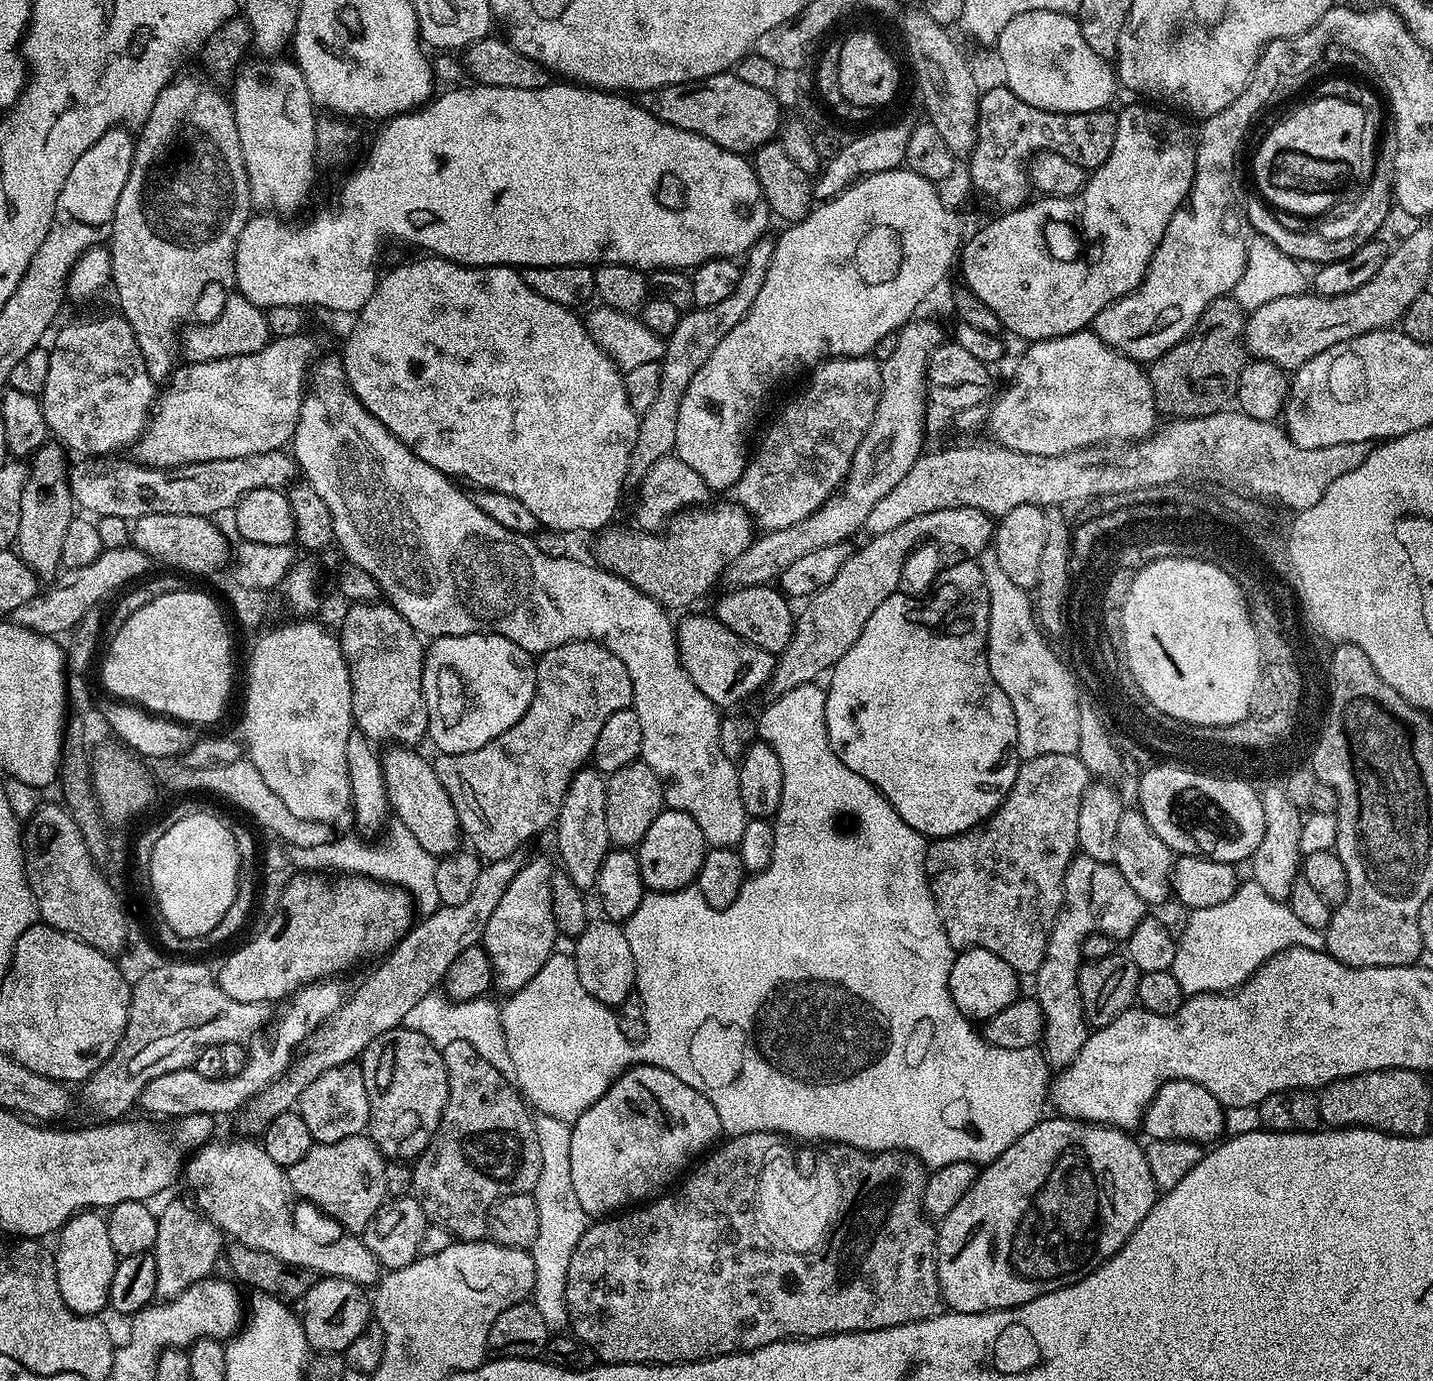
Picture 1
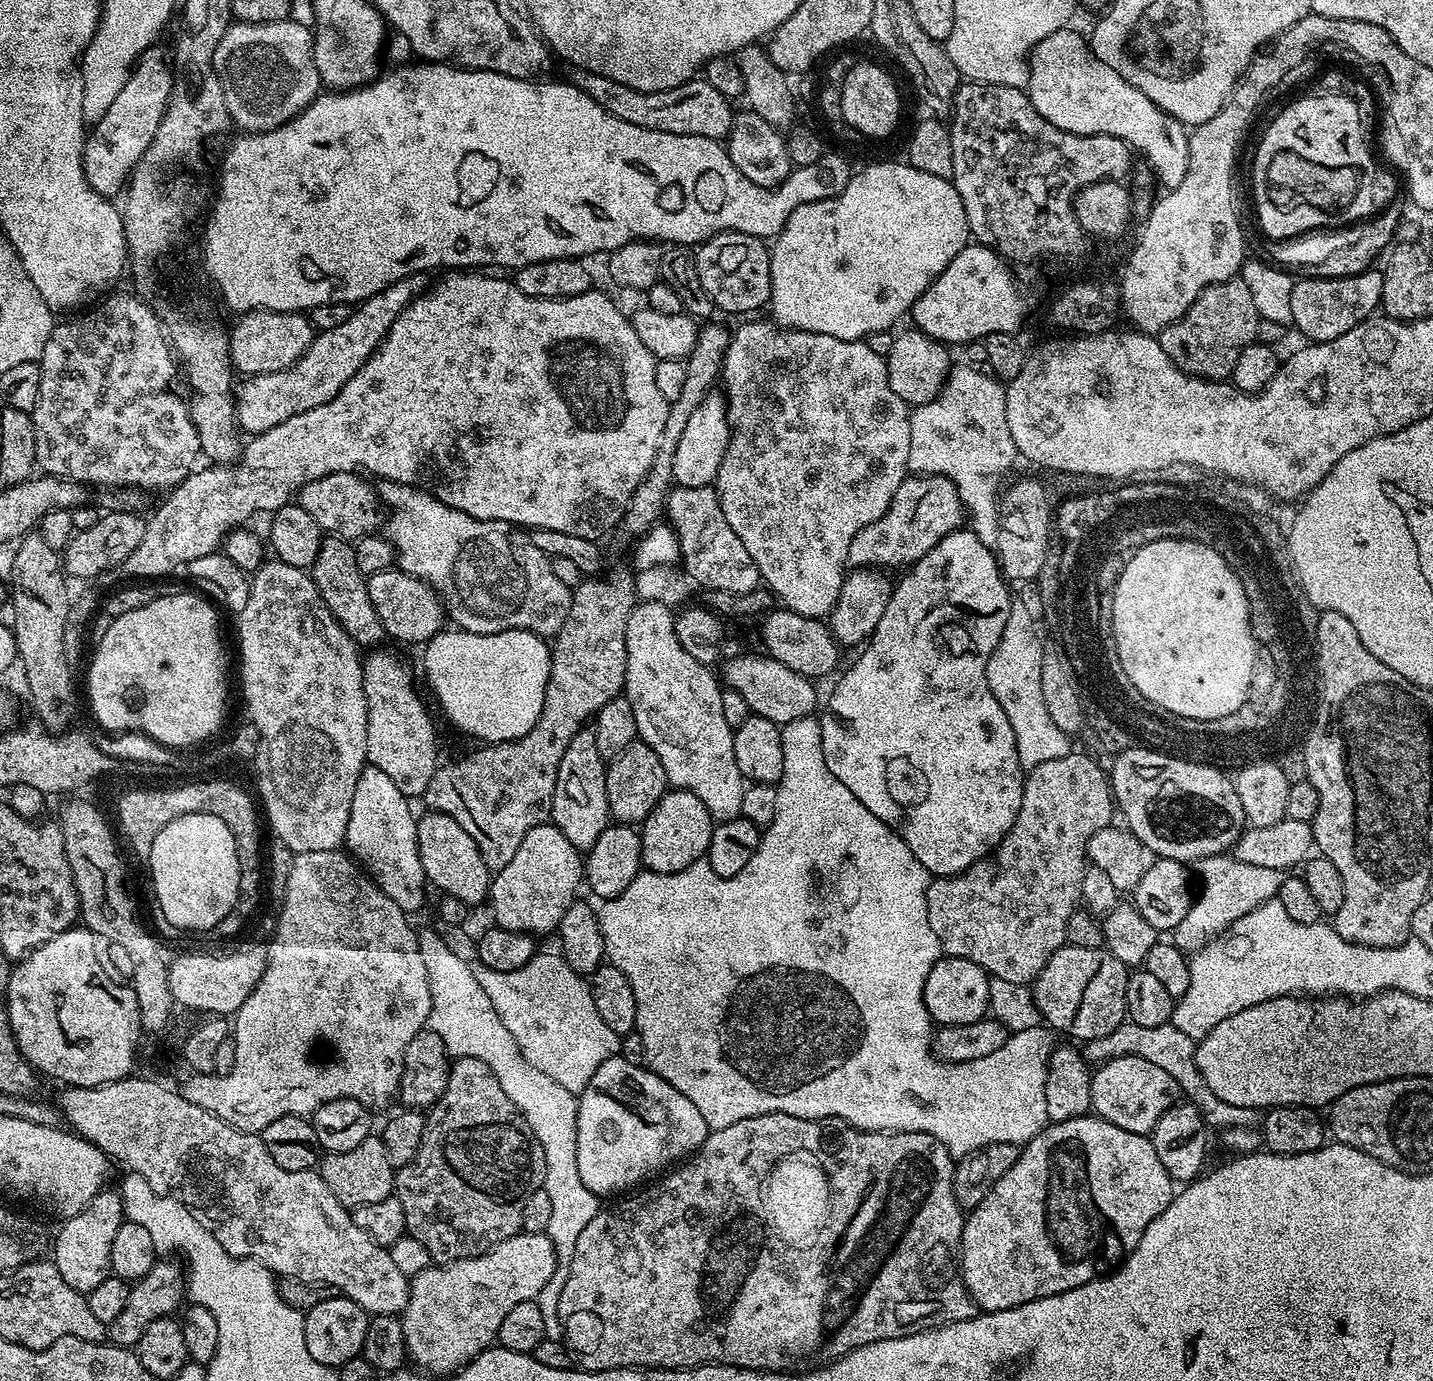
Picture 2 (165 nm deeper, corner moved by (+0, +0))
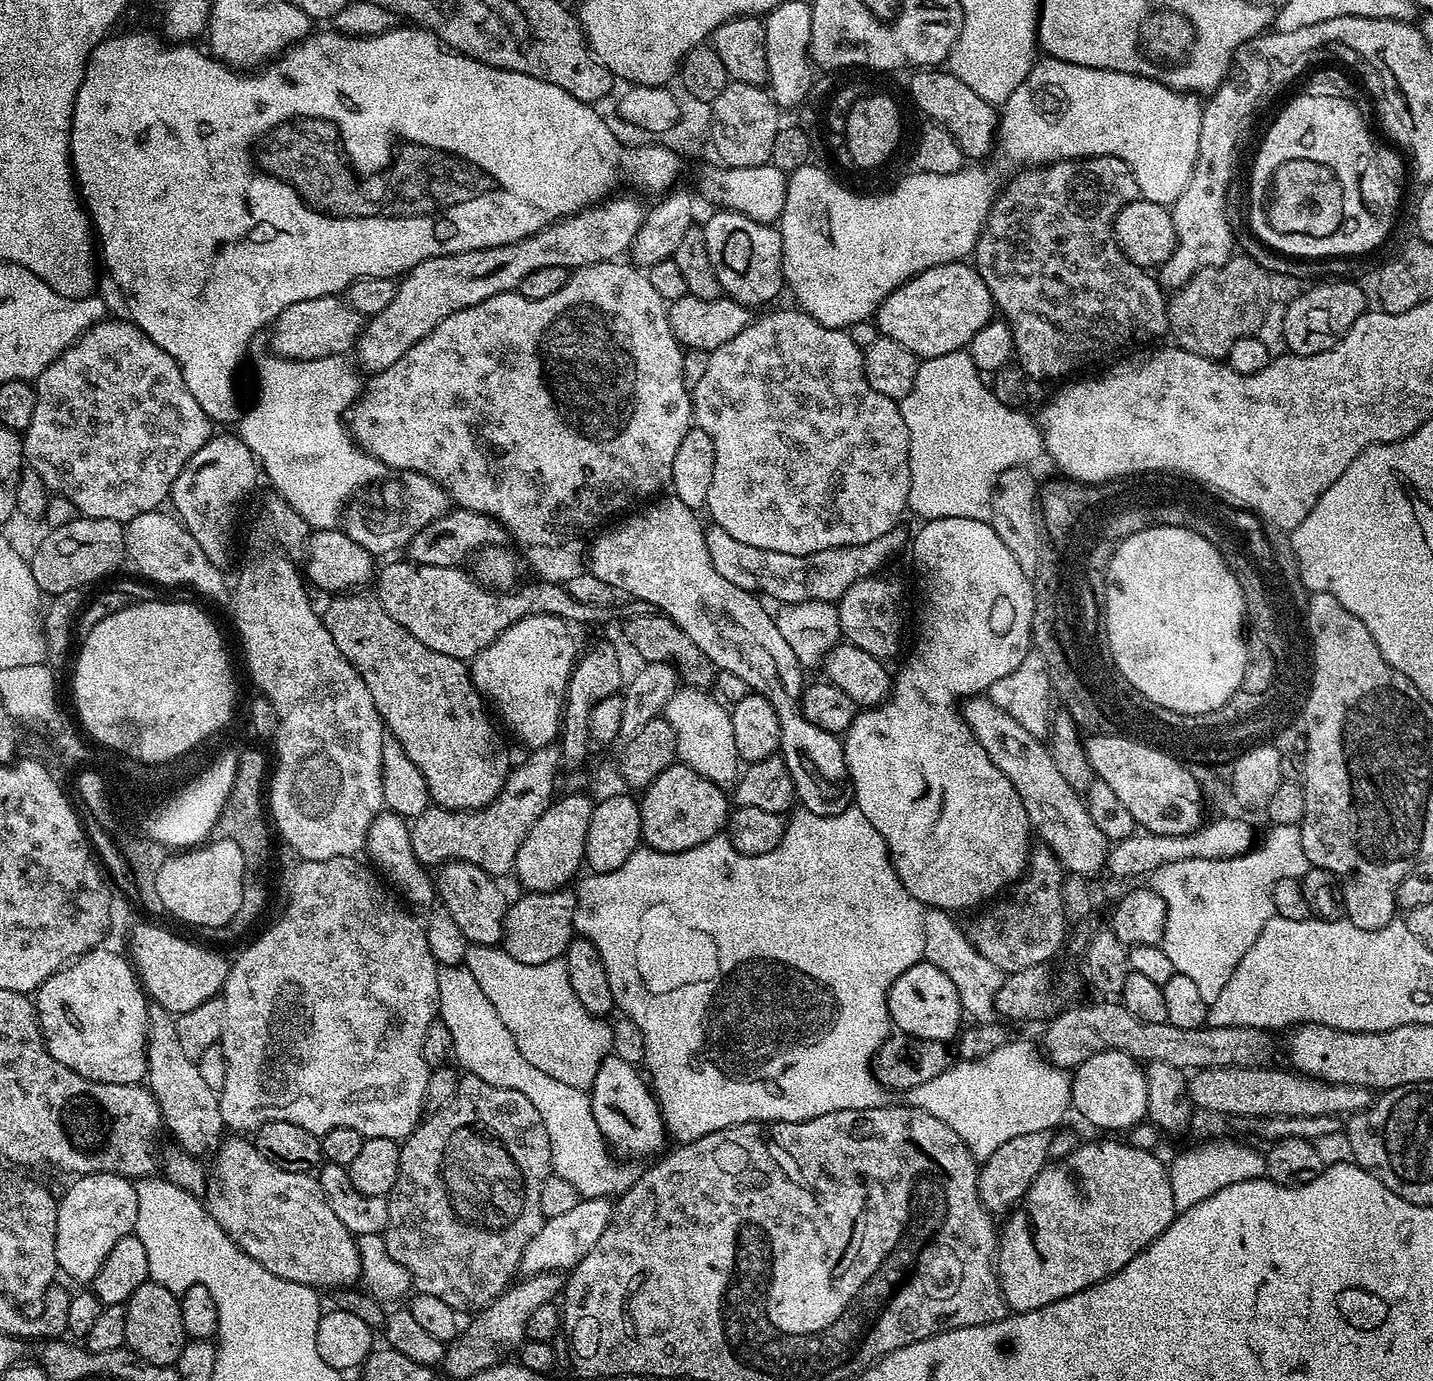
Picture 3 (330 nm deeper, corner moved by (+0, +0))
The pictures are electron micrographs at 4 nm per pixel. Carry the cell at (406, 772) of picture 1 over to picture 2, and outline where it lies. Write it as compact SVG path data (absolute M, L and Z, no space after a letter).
M428 810L425 813L425 816L421 815L416 822L418 858L422 858L425 881L431 887L433 884L438 890L437 893L458 898L463 904L475 906L475 904L485 903L488 900L490 887L490 869L486 866L474 838L470 838L470 834L466 834L466 830L462 830L462 826L458 826L458 822L454 822L454 818L450 818L444 812Z

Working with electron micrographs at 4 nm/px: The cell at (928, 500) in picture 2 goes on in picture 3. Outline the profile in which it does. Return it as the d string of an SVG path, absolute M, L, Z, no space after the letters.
M712 524L705 531L706 550L710 550L710 562L722 578L742 586L742 590L763 594L769 601L781 600L781 605L805 604L817 600L823 604L839 602L842 594L867 576L875 576L880 568L904 544L903 527L897 526L892 531L882 534L865 544L847 544L826 550L807 551L803 554L775 552L759 548L746 542L738 542L722 530L722 526Z

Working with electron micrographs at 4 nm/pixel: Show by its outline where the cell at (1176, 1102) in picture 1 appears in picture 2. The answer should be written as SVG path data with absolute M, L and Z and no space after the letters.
M1114 1057L1105 1060L1092 1073L1092 1112L1106 1122L1114 1122L1114 1126L1122 1126L1122 1130L1130 1130L1134 1134L1148 1136L1158 1118L1162 1118L1162 1114L1166 1114L1166 1110L1170 1110L1181 1096L1178 1082L1161 1067L1154 1066L1144 1058Z

